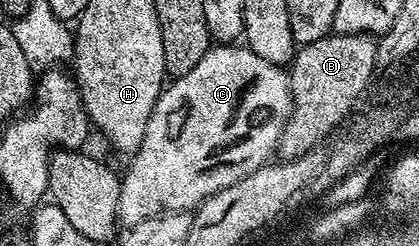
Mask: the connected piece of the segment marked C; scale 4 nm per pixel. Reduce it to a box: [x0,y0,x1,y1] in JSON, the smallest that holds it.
[118,45,290,229]

